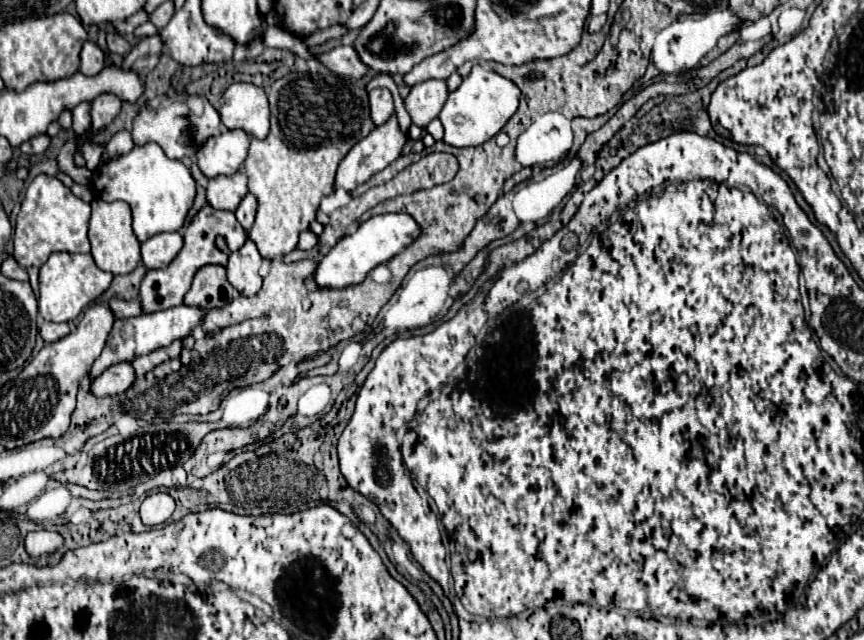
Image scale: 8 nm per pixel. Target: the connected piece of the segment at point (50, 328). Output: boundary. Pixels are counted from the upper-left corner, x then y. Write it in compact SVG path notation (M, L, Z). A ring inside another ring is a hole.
M43 321L41 323L41 337L45 339L45 343L53 343L53 341L59 341L63 339L65 335L69 335L69 325L67 323L51 323L51 321Z

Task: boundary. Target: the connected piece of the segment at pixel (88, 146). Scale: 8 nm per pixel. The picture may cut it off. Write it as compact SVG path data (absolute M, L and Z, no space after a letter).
M89 141L89 143L85 143L83 145L83 155L85 155L85 161L87 161L87 167L93 171L93 169L97 169L97 165L99 165L99 159L101 159L101 153L103 153L103 147L101 145L95 145L93 141Z

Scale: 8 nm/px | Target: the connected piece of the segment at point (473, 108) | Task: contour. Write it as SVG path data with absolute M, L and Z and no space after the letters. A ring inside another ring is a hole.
M473 65L471 73L463 79L459 89L449 93L439 113L439 119L445 129L443 141L455 147L473 147L489 141L503 129L509 117L517 111L519 99L521 99L521 89L513 81L501 77L495 71L489 69L485 71L481 65Z

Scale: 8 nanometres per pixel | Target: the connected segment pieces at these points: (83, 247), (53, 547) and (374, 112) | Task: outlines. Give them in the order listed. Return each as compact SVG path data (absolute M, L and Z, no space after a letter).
M37 175L31 185L25 191L25 199L21 201L21 211L17 215L15 223L15 261L21 267L41 267L47 257L55 251L67 251L67 253L89 253L89 237L87 237L87 225L89 225L91 205L81 201L71 193L69 187L65 187L57 177L49 175Z
M31 531L25 537L25 551L29 557L41 557L41 555L53 555L59 547L63 547L63 537L57 531Z
M373 89L369 91L371 101L371 119L375 125L383 125L393 115L393 97L389 89Z

